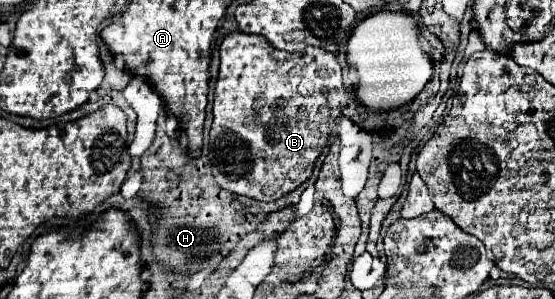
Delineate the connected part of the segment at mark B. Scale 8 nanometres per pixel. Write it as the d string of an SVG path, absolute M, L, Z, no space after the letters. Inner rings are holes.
M230 33L224 43L220 45L220 73L218 73L218 81L216 81L216 89L214 89L214 123L210 129L210 161L212 161L212 173L216 183L226 189L232 191L236 195L244 195L244 197L252 197L256 201L276 201L280 197L284 197L286 193L294 191L296 187L300 187L314 171L314 163L318 159L318 155L322 153L322 149L326 147L328 137L332 135L334 129L334 119L342 117L342 109L350 103L350 93L344 89L342 85L342 67L336 61L336 57L330 51L324 49L316 49L316 47L306 47L304 51L280 51L274 49L266 37L260 35L248 35L248 33Z

